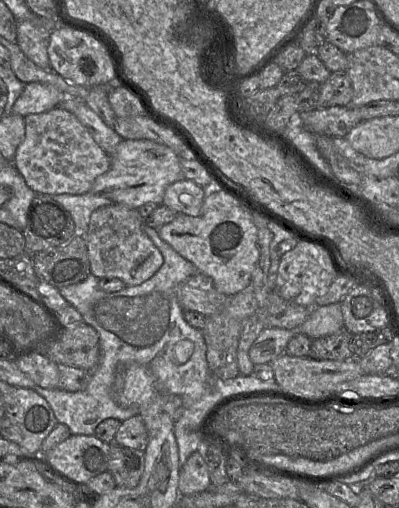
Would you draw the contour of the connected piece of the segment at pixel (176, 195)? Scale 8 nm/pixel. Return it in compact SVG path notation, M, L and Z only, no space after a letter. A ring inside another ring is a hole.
M180 180L169 185L164 193L163 205L177 214L191 217L201 215L205 195L203 188L192 180Z

